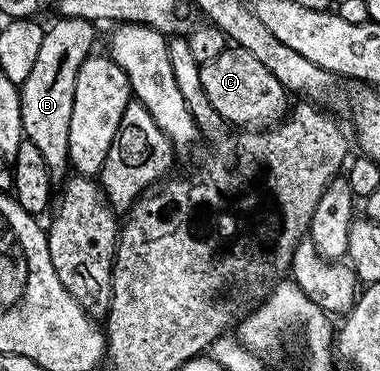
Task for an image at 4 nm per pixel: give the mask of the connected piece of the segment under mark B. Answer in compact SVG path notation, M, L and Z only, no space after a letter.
M55 18L55 23L44 30L44 41L40 41L40 54L32 73L20 85L20 113L22 134L25 142L36 145L44 156L51 176L65 176L70 167L68 153L68 125L72 125L72 101L76 97L76 73L80 65L90 58L94 47L95 24L88 19Z

